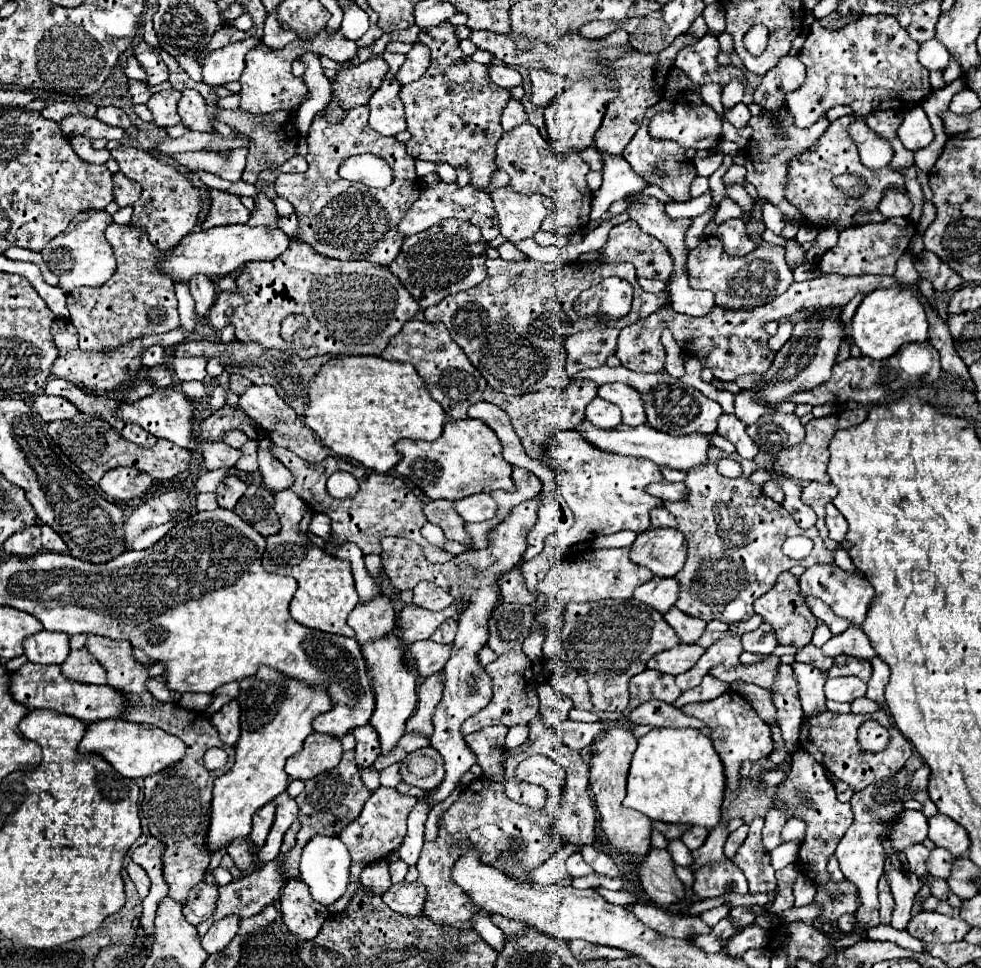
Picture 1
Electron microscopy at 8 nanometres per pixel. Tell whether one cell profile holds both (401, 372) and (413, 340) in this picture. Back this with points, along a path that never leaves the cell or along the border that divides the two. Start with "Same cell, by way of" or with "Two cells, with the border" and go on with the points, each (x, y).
Two cells, with the border (381, 356), (389, 361), (411, 363), (425, 382), (431, 397), (438, 401), (445, 410), (447, 419)

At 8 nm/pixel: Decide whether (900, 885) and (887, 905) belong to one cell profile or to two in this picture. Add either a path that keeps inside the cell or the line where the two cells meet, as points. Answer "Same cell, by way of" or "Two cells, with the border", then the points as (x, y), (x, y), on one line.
Two cells, with the border (884, 873), (889, 881), (889, 885), (891, 885), (891, 891), (893, 893), (895, 901), (895, 909), (893, 909), (890, 924)

